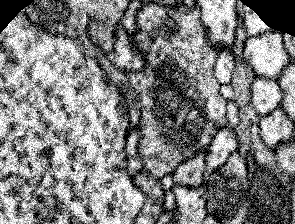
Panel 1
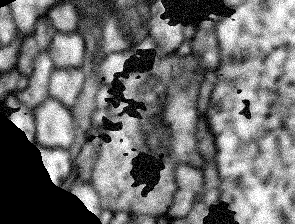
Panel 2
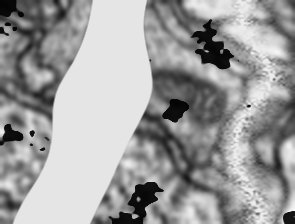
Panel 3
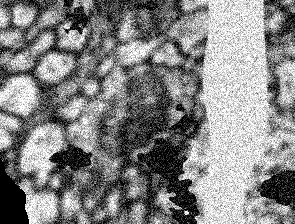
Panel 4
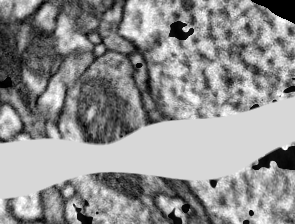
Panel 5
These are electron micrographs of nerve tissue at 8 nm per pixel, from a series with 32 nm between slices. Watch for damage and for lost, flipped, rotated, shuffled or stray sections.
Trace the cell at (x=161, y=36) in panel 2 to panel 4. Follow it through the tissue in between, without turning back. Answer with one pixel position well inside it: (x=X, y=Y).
(x=193, y=27)

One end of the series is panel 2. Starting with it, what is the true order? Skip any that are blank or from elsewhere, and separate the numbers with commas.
2, 3, 5, 1, 4

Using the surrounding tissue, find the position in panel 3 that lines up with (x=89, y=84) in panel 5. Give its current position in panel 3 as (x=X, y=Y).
(x=215, y=118)

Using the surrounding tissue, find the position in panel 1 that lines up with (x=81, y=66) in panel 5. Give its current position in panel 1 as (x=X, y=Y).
(x=190, y=162)

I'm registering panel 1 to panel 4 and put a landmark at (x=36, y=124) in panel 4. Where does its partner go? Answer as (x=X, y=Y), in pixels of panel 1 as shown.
(x=237, y=39)

